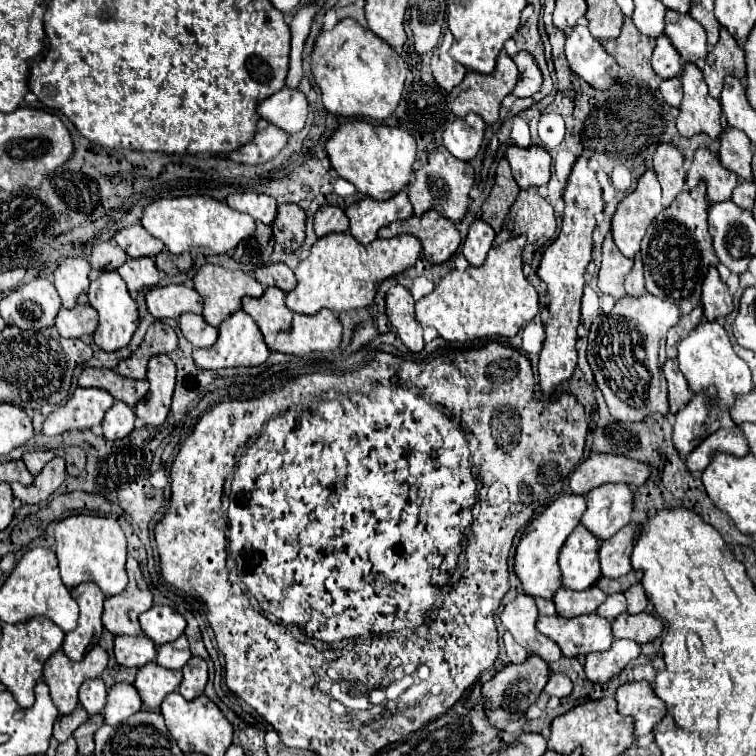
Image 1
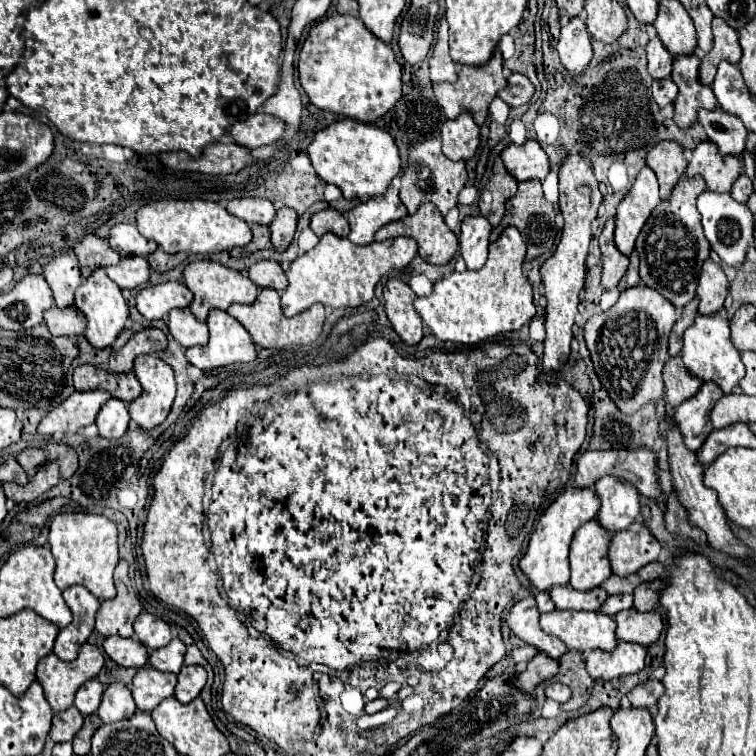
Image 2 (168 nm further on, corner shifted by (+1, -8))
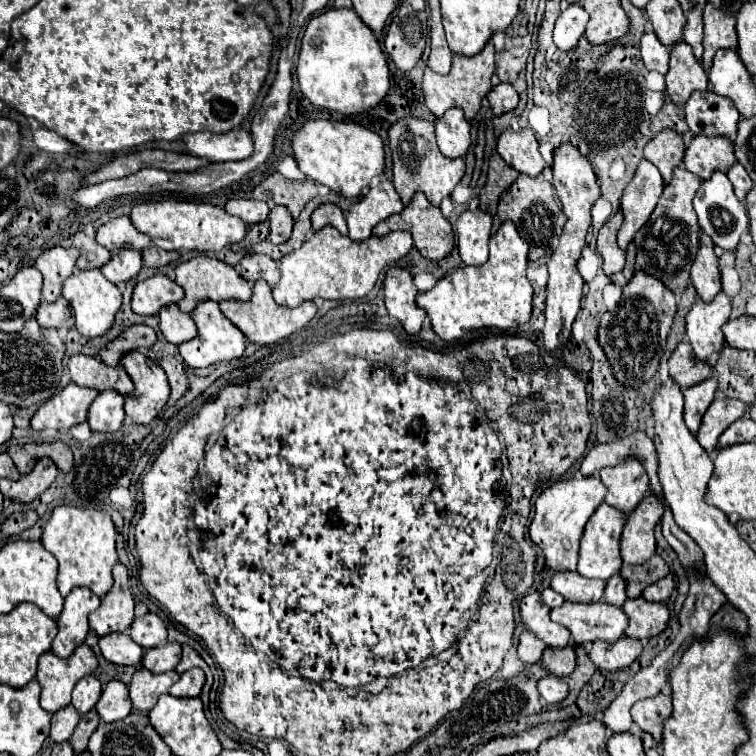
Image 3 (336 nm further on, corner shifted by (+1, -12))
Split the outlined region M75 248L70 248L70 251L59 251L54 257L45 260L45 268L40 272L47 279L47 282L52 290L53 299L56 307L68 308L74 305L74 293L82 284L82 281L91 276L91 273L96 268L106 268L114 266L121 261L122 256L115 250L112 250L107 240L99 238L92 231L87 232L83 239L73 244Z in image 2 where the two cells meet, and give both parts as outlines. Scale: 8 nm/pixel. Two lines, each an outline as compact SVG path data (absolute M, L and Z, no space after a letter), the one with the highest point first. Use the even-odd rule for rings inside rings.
M92 231L87 232L83 239L73 244L70 251L77 257L82 279L89 278L96 268L114 266L122 256L112 250L107 240L99 238Z
M61 250L43 263L47 264L40 272L47 279L56 307L74 305L74 293L83 281L77 257L69 250Z

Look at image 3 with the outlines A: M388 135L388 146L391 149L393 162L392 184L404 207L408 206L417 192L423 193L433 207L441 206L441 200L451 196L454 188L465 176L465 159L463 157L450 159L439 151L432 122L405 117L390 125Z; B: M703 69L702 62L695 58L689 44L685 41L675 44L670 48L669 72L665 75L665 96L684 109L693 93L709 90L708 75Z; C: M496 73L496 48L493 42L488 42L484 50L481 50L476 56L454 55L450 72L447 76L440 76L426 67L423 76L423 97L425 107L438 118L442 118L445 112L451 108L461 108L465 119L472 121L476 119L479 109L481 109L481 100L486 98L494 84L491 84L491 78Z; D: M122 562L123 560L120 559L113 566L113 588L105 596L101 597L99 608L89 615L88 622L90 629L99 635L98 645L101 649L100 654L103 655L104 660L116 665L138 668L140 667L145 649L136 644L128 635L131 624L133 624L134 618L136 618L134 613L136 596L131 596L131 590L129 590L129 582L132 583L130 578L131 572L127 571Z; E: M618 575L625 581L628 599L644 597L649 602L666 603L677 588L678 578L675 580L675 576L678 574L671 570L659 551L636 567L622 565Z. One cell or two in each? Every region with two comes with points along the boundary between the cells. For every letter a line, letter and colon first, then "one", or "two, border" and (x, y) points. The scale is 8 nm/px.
A: one
B: one
C: one
D: two, border (127, 633), (116, 631), (99, 637)
E: two, border (672, 571), (646, 586), (640, 593), (641, 596)

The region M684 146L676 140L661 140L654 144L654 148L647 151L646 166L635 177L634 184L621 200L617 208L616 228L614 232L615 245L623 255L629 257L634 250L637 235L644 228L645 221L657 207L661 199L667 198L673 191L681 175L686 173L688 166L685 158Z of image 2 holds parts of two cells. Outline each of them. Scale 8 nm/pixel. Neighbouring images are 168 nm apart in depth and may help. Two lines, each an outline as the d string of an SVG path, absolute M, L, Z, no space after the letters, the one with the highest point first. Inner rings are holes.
M661 140L647 151L646 165L657 175L660 198L667 198L688 166L684 146L676 140Z
M646 165L635 177L634 184L616 211L614 241L623 255L631 255L637 235L659 201L661 198L657 175Z

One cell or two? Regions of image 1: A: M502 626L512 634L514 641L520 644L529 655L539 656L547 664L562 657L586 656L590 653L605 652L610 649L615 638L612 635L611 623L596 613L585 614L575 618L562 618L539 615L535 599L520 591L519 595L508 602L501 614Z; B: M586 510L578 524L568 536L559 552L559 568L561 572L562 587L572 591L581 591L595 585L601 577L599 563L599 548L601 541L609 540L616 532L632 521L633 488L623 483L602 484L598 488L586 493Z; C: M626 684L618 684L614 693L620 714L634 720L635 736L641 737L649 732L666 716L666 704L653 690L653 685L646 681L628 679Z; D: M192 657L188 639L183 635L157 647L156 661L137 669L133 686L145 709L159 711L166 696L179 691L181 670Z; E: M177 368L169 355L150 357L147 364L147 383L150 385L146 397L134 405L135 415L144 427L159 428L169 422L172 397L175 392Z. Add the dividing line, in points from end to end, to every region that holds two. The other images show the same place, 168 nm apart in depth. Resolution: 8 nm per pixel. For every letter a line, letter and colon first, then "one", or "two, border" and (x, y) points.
A: two, border (539, 615), (534, 624), (535, 627), (558, 646), (563, 656)
B: two, border (581, 523), (590, 532), (600, 541)
C: one
D: two, border (155, 661), (168, 669), (180, 671)
E: one

